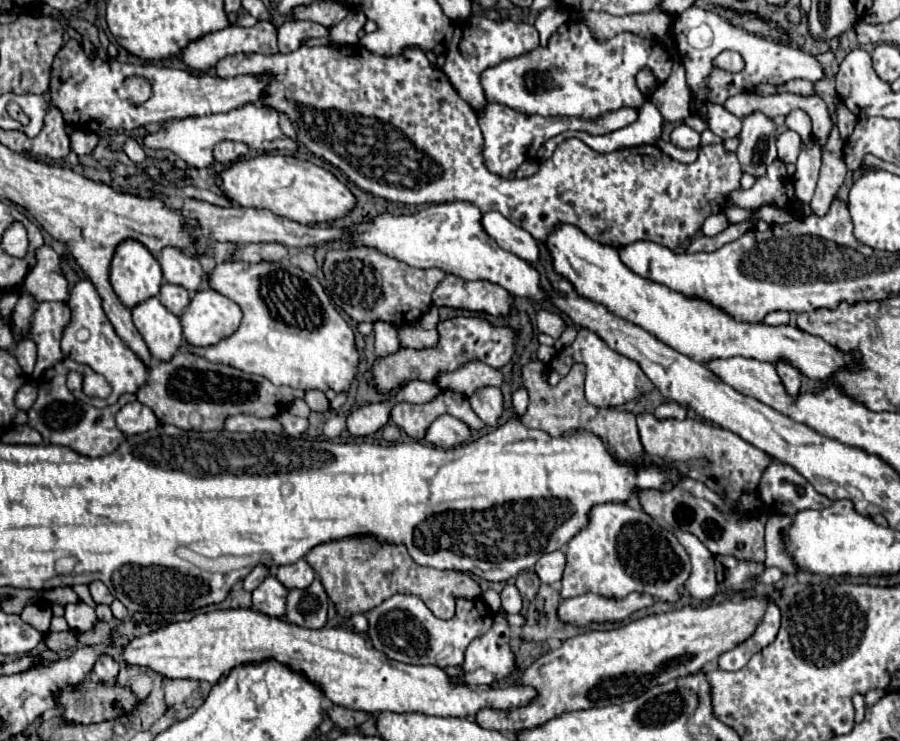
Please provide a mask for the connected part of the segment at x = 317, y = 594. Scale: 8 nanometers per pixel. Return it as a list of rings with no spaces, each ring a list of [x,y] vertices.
[[[319,579],[307,589],[293,589],[287,595],[287,619],[305,629],[323,629],[327,623],[329,597]]]

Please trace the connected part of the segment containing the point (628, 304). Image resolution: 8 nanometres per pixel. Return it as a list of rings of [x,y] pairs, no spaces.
[[[561,225],[559,229],[555,229],[547,241],[545,241],[551,257],[553,257],[553,267],[559,275],[567,277],[579,295],[595,301],[595,303],[603,303],[611,313],[639,325],[641,329],[649,331],[651,335],[655,335],[659,341],[663,341],[665,345],[673,347],[675,351],[691,357],[693,361],[699,363],[707,363],[709,359],[727,359],[727,357],[751,357],[757,361],[767,361],[767,363],[793,363],[793,367],[799,369],[799,373],[807,375],[809,379],[827,379],[829,375],[833,375],[841,365],[851,365],[857,359],[857,353],[841,353],[835,347],[831,347],[829,343],[825,343],[821,337],[809,335],[793,325],[765,325],[765,323],[745,323],[745,321],[737,321],[733,319],[729,313],[721,311],[719,307],[711,305],[709,301],[701,299],[701,297],[687,297],[681,295],[679,291],[673,291],[665,285],[653,283],[637,273],[633,273],[629,267],[625,267],[625,263],[621,263],[619,259],[619,251],[615,247],[609,245],[601,245],[593,239],[589,239],[585,233],[581,233],[577,227],[573,225]]]

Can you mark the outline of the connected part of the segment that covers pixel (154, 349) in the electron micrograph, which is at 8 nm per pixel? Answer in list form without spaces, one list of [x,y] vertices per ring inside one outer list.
[[[147,299],[133,309],[133,323],[145,339],[151,357],[157,361],[169,361],[183,345],[181,321],[159,299]]]

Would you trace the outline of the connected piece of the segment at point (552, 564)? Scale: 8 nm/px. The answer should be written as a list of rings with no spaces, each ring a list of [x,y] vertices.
[[[553,551],[543,555],[537,565],[535,565],[535,573],[539,575],[539,579],[547,585],[553,585],[557,581],[561,581],[563,575],[563,567],[565,567],[565,555],[561,551]]]

